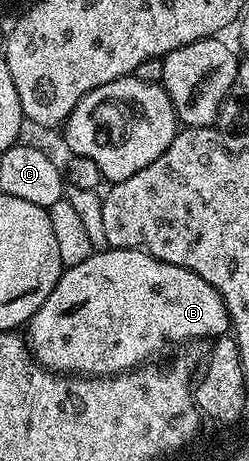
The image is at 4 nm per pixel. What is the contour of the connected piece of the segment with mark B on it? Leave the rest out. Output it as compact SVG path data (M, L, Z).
M108 248L64 269L45 304L31 318L29 329L29 344L35 358L48 369L73 376L118 376L136 369L166 342L183 342L186 338L215 340L226 335L232 324L231 313L217 288L209 280L201 280L197 272L157 260L143 250Z

